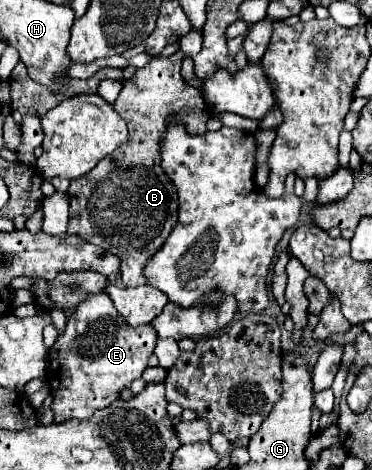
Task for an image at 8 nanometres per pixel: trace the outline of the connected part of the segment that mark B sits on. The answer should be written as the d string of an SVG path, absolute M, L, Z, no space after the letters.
M176 51L170 57L152 57L146 67L138 69L132 79L122 83L124 87L114 103L114 111L128 123L128 141L102 159L98 167L70 181L68 189L68 233L114 253L120 259L120 275L126 287L146 285L142 267L146 265L146 259L150 259L164 245L176 225L176 187L162 173L158 159L158 143L166 127L166 117L176 113L190 133L198 133L206 131L206 121L212 115L200 91L182 83L182 59L182 51Z

